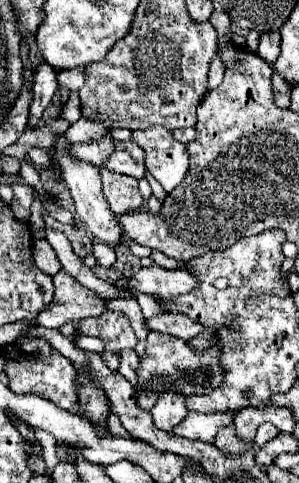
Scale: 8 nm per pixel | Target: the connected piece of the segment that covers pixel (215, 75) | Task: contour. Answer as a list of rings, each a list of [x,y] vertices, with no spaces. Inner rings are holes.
[[[214,57],[214,59],[212,59],[212,63],[210,63],[210,75],[208,75],[208,91],[216,89],[216,87],[220,85],[220,81],[222,81],[222,71],[224,71],[224,67],[222,67],[222,61],[220,61],[220,57]]]

